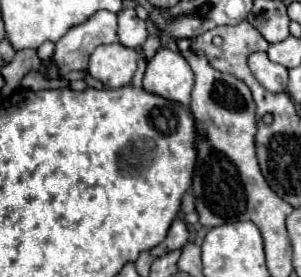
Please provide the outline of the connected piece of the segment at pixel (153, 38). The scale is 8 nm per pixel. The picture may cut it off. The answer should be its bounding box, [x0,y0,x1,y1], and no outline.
[141,34,161,60]

